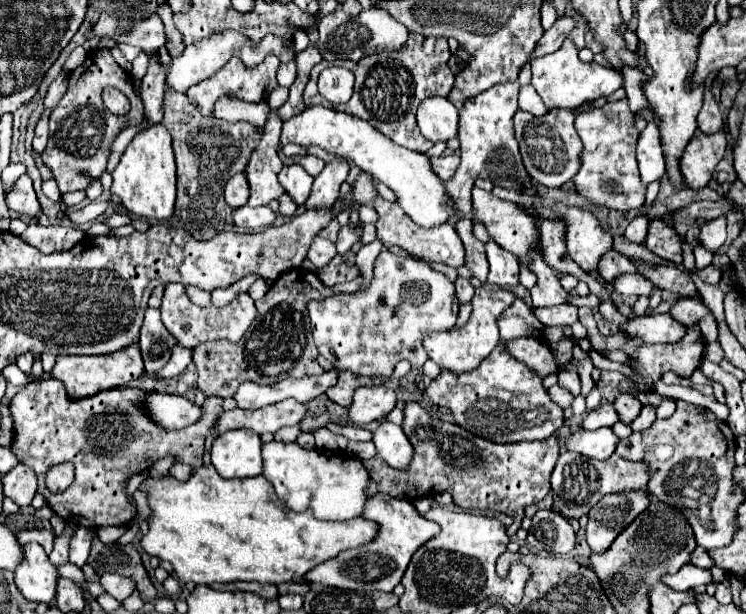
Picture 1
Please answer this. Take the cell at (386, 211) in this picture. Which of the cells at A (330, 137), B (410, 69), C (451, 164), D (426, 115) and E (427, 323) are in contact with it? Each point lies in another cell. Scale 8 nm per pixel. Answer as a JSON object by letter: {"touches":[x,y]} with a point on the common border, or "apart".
{"A":{"touches":[417,223]},"B":"apart","C":"apart","D":"apart","E":{"touches":[420,258]}}

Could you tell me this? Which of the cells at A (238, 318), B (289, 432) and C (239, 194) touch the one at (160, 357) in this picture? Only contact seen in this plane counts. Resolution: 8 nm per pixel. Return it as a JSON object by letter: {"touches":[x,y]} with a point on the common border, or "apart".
{"A":{"touches":[166,327]},"B":"apart","C":"apart"}

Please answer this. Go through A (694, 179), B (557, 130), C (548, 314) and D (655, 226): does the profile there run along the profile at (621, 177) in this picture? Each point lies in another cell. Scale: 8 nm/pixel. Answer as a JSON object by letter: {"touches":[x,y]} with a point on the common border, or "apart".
{"A":"apart","B":{"touches":[581,144]},"C":"apart","D":"apart"}

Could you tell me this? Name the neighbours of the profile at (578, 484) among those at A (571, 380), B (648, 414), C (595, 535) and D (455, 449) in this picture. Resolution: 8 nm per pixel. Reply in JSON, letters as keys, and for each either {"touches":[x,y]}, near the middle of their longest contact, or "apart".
{"A":"apart","B":"apart","C":{"touches":[618,493]},"D":{"touches":[552,471]}}

